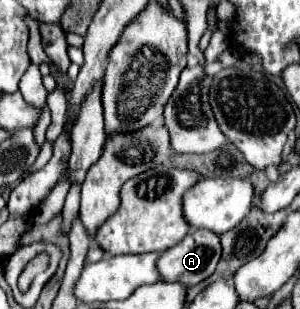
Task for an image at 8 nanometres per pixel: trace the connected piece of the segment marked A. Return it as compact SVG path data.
M189 230L187 236L157 258L161 280L195 286L215 272L221 256L219 236L207 230Z

